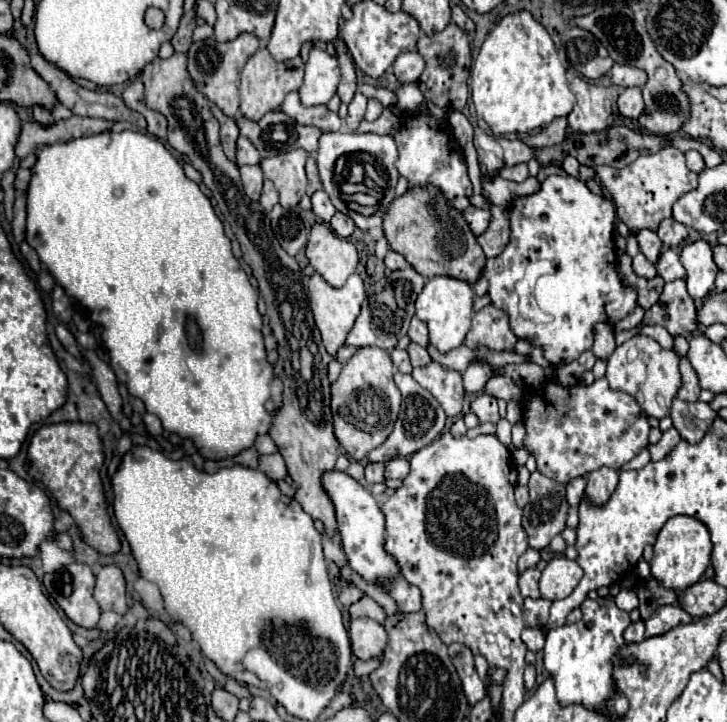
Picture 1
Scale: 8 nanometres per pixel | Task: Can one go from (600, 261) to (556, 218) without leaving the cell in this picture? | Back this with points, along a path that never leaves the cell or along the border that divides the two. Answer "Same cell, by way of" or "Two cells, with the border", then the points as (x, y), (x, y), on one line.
Same cell, by way of (591, 255), (573, 246)

